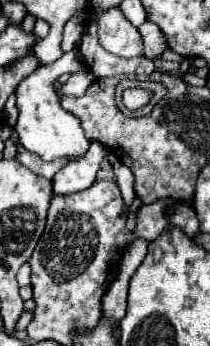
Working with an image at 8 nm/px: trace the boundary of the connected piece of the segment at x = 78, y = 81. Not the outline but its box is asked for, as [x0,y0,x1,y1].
[57,67,95,97]

